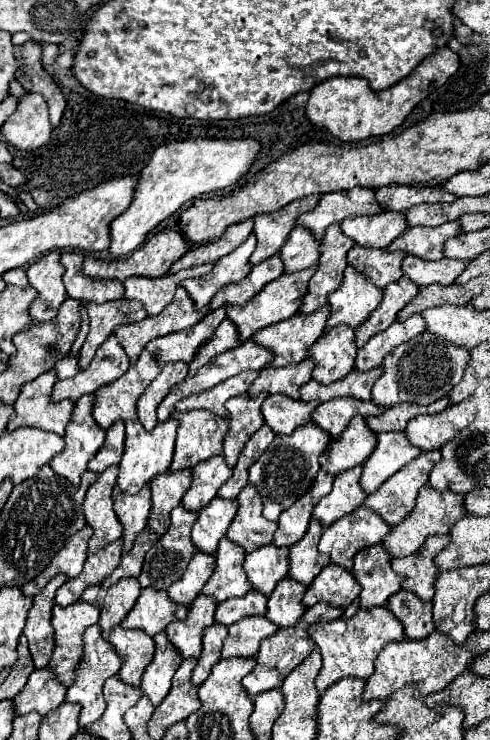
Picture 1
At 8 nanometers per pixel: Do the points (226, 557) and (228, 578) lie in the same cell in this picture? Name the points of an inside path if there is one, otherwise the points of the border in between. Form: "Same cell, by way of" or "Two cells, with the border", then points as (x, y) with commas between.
Same cell, by way of (229, 568)

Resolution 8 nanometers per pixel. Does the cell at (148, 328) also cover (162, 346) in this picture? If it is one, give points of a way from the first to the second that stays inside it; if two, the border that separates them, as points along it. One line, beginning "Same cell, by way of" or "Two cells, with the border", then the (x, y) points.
Two cells, with the border (146, 348), (147, 343), (157, 337), (164, 337), (169, 335), (169, 333), (193, 327), (210, 310)

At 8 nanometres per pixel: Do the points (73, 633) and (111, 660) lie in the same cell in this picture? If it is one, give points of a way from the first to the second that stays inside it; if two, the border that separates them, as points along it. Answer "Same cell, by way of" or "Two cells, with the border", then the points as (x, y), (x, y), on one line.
Two cells, with the border (68, 688), (75, 683), (76, 672), (82, 663), (84, 653), (83, 633), (91, 625), (98, 624)

